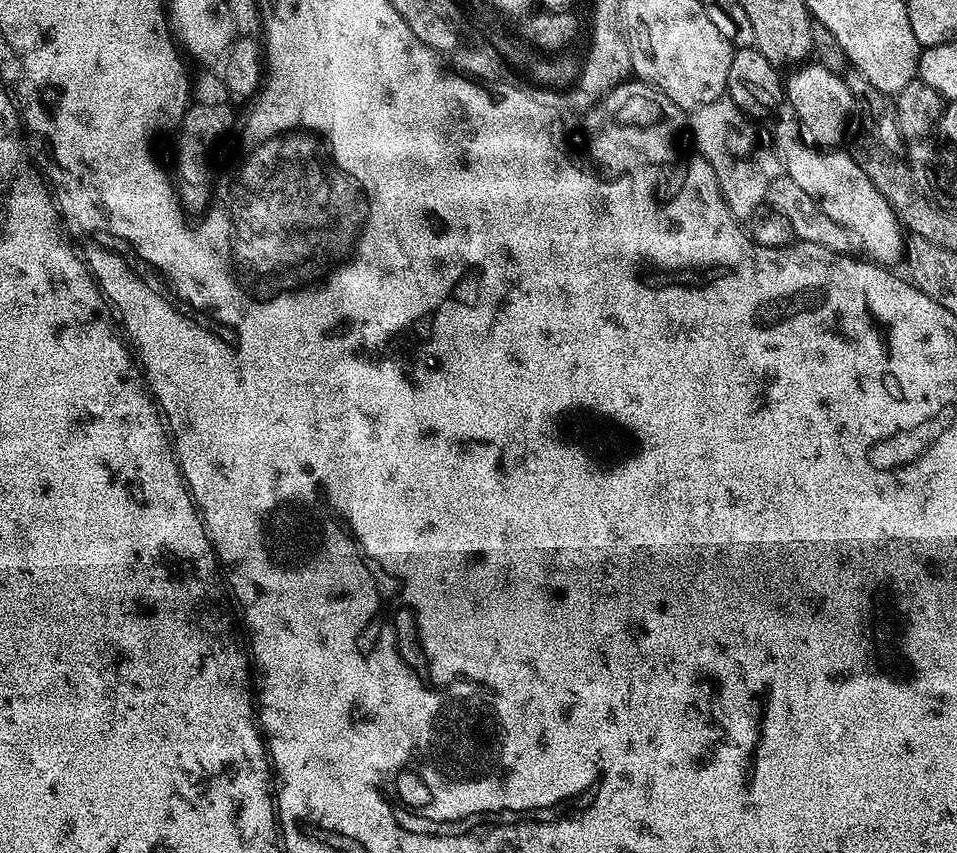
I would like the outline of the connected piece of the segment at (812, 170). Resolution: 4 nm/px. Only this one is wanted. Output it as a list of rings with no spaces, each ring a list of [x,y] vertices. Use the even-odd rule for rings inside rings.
[[[781,111],[779,116],[780,121],[770,131],[770,139],[784,164],[784,175],[794,178],[794,182],[798,182],[798,186],[802,186],[802,190],[806,190],[806,194],[818,202],[822,214],[834,218],[834,222],[846,226],[846,230],[856,235],[859,247],[864,247],[875,263],[881,266],[896,266],[892,264],[899,260],[901,263],[906,256],[905,229],[890,202],[886,202],[886,198],[878,194],[874,182],[866,178],[862,166],[858,166],[858,162],[854,162],[847,151],[811,148],[800,137],[800,124],[791,111]]]

